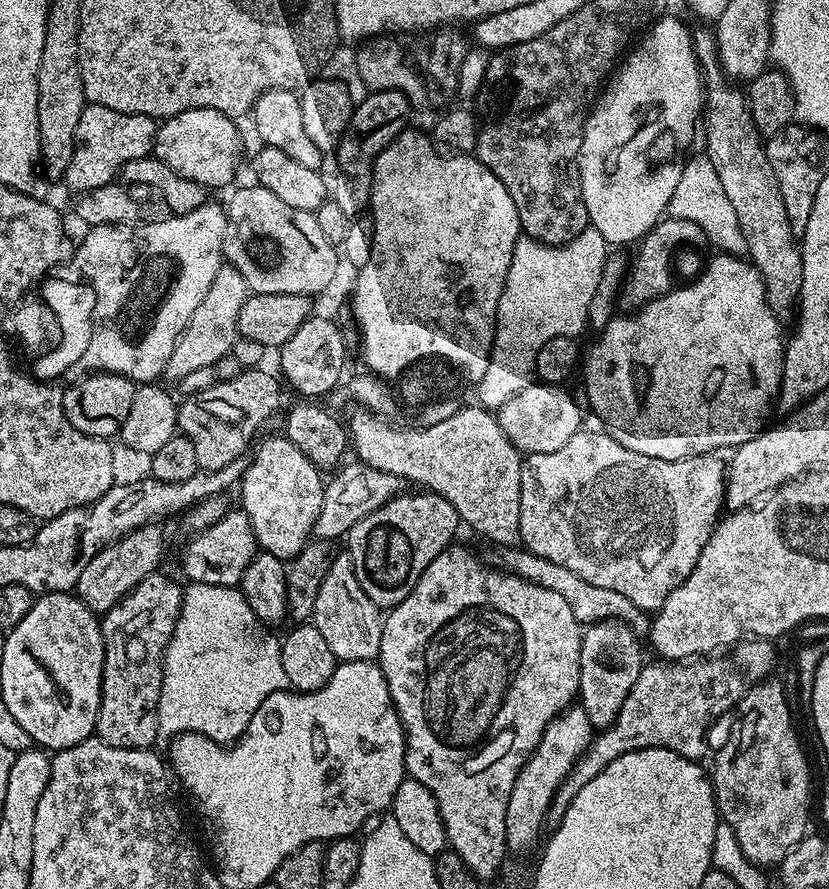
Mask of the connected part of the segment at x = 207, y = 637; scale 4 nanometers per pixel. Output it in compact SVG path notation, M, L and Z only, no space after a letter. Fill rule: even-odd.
M195 583L187 587L174 634L164 651L156 726L161 737L197 732L228 746L239 740L254 710L270 694L289 687L286 670L282 670L280 640L256 629L258 619L239 587Z

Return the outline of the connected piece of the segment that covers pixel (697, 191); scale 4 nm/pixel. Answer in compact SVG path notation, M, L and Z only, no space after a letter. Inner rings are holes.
M700 154L693 159L691 157L685 163L678 184L674 188L674 195L668 203L667 215L681 218L682 221L694 222L704 232L709 245L717 251L725 255L747 257L748 247L741 224L738 222L737 211L731 205L730 198L719 181L718 172L706 154Z

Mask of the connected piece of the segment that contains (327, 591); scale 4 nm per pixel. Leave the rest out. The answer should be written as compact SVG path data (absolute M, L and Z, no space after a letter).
M340 550L333 555L330 570L326 570L326 578L322 578L322 590L318 590L318 602L314 602L311 623L316 625L318 634L326 638L326 646L330 646L337 661L375 661L379 657L382 612L370 598L366 598L366 590L358 586L347 551Z

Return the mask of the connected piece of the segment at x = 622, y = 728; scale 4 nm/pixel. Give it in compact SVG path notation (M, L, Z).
M700 658L695 662L645 663L640 669L630 694L626 694L626 702L622 702L622 710L618 710L618 718L609 728L603 729L593 739L591 746L586 748L578 758L578 762L573 764L571 774L560 783L559 799L564 802L571 800L578 790L582 790L582 786L586 786L586 782L590 782L590 778L602 774L602 770L606 770L606 766L614 762L614 758L622 754L630 754L634 750L665 748L682 754L687 760L703 761L703 756L708 752L708 740L704 737L708 727L728 707L731 709L751 685L760 683L762 679L761 673L748 672L745 676L740 676L738 669L727 668L726 665L715 664L714 661L715 659L712 658Z

